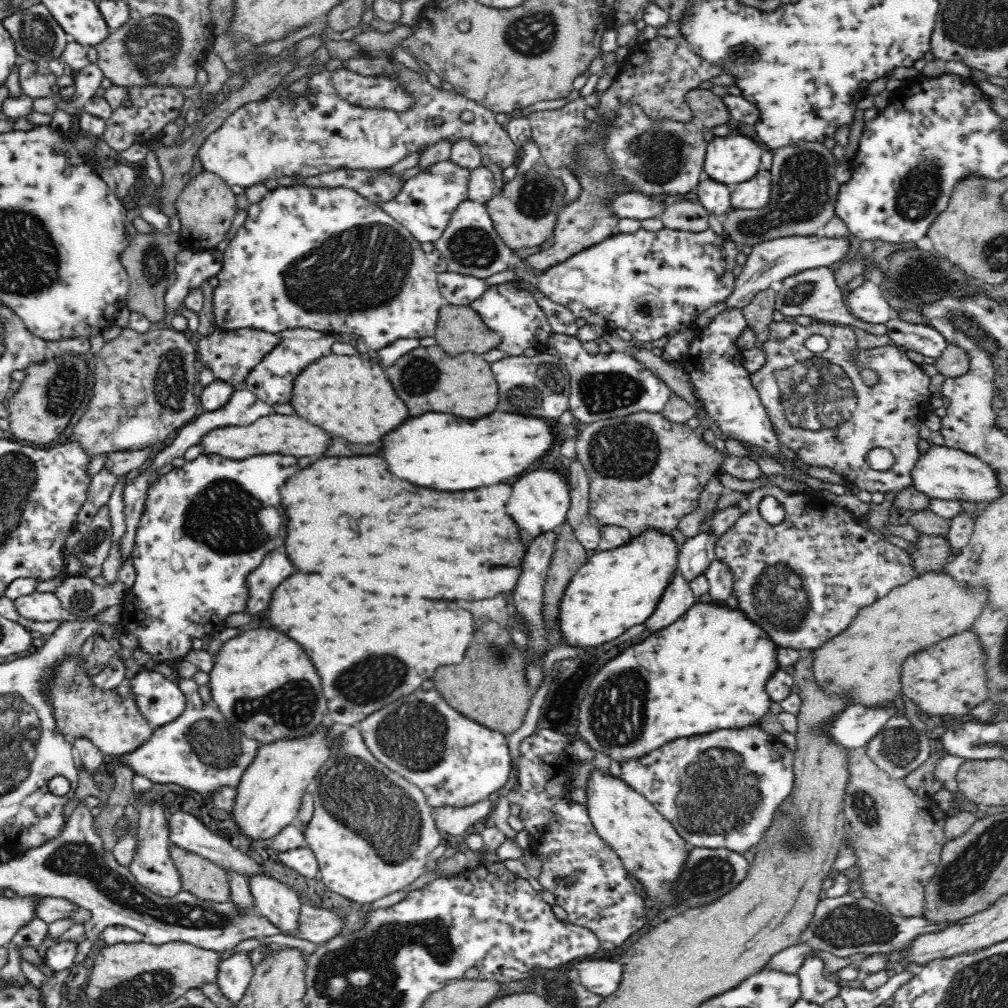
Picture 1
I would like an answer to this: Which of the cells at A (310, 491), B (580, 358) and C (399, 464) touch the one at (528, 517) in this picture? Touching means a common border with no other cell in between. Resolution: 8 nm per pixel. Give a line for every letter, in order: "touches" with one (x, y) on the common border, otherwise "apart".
A: touches (512, 517)
B: apart
C: touches (521, 474)

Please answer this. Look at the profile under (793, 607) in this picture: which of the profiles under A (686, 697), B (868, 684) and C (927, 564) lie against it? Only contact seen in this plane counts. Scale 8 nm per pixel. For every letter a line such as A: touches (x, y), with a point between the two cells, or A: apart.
A: touches (758, 626)
B: touches (859, 611)
C: touches (911, 561)

